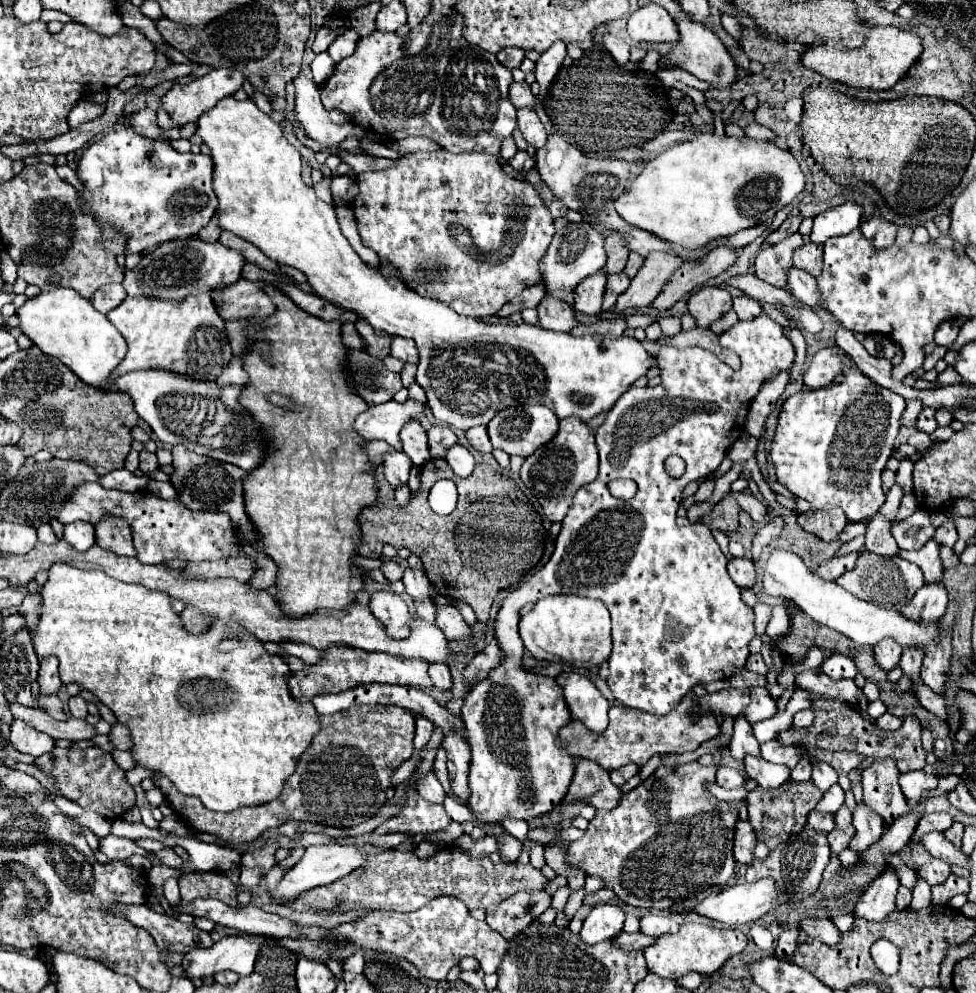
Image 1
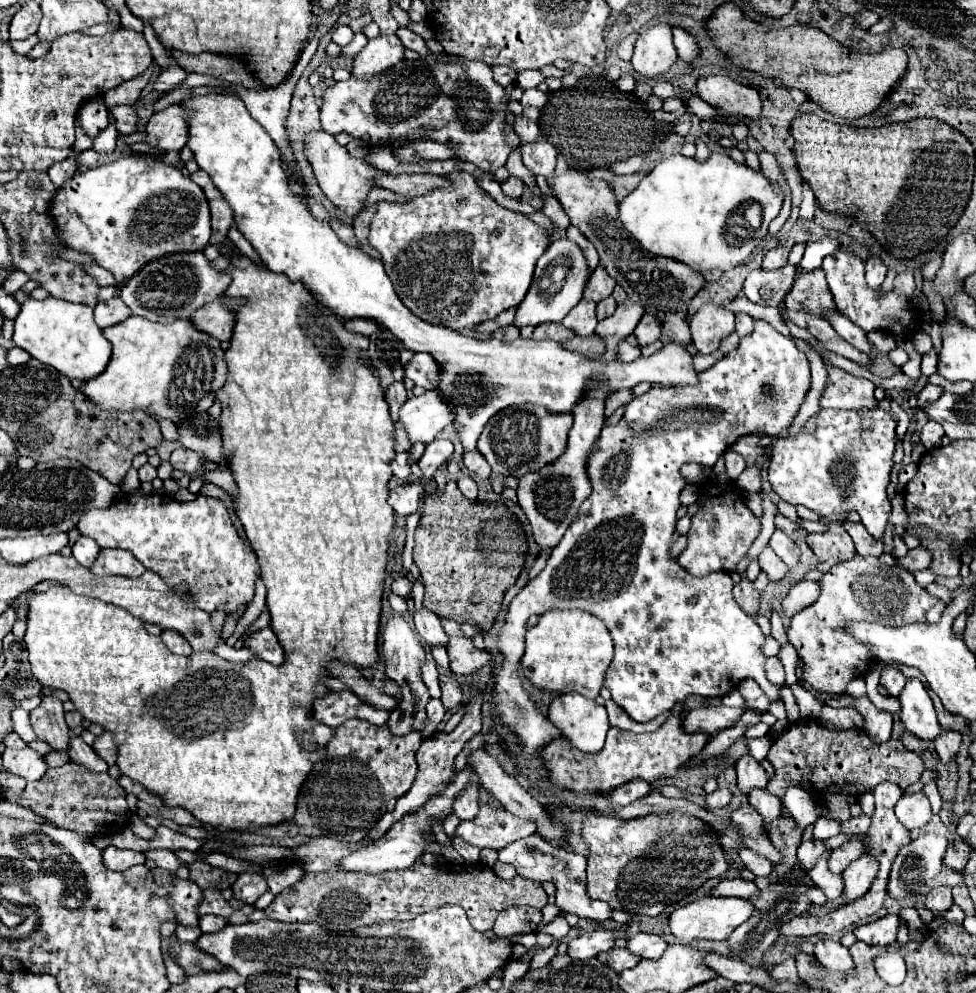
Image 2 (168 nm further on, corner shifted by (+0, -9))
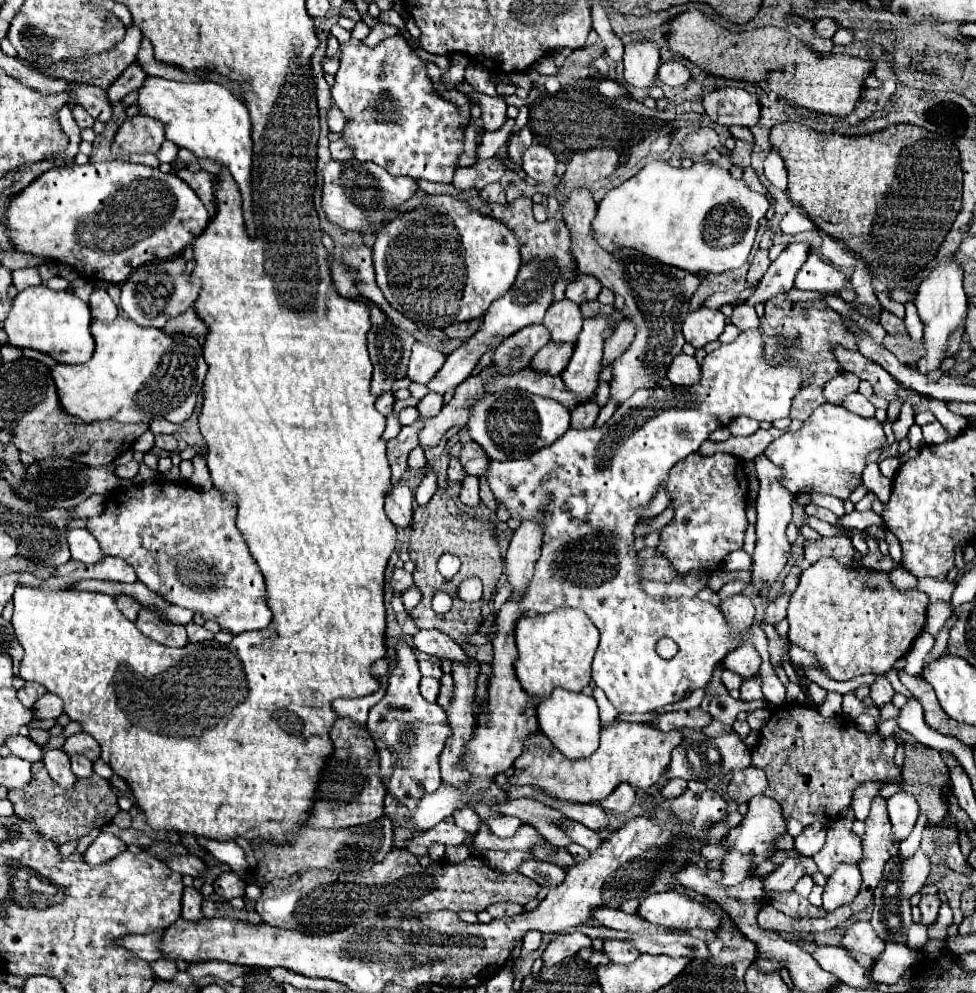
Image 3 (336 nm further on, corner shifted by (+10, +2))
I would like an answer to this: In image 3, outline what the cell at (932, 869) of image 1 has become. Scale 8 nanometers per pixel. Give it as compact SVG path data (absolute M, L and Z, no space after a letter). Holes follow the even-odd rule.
M922 895L922 901L920 901L918 907L920 907L920 911L922 911L920 923L922 923L924 927L928 927L928 925L932 925L932 923L936 921L936 917L938 917L940 899L938 899L938 895Z

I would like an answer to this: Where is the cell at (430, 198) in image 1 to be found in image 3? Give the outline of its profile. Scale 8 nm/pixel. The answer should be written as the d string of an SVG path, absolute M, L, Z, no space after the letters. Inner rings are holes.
M426 195L428 205L404 213L390 221L376 237L374 269L376 283L386 301L420 327L444 329L452 323L482 317L492 301L500 299L512 285L520 269L520 243L516 235L496 219L472 211L464 201L450 195Z

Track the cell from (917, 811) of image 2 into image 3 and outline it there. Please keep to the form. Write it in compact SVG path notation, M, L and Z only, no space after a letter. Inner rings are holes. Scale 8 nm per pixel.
M896 793L886 801L888 807L888 817L892 823L892 839L894 841L904 841L912 829L914 823L918 819L918 803L914 799L914 795L910 793Z

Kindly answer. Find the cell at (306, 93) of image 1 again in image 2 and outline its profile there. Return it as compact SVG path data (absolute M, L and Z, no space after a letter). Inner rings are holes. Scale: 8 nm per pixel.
M314 130L310 132L310 136L304 142L304 154L308 158L308 162L314 168L316 180L322 188L322 192L338 206L342 208L346 214L356 216L362 210L362 200L366 198L368 190L374 186L372 178L378 174L384 174L380 170L376 170L374 166L370 166L364 160L356 160L352 158L344 146L340 146L336 142L336 138L332 134L326 134L324 130Z

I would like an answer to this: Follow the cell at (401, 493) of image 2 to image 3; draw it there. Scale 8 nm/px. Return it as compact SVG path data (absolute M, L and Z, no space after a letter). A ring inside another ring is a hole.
M394 487L386 497L386 515L398 529L412 527L412 501L414 495L408 487Z

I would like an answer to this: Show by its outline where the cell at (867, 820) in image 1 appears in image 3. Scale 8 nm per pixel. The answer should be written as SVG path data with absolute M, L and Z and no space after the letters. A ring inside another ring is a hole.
M840 865L824 887L824 909L834 911L846 903L850 903L860 891L860 871L856 865Z

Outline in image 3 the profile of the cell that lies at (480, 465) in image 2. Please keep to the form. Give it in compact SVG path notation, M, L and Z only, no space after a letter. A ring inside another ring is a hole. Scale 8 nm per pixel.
M452 459L452 461L450 461L448 479L450 479L450 481L456 481L456 483L460 483L460 481L464 479L464 467L462 467L460 459Z

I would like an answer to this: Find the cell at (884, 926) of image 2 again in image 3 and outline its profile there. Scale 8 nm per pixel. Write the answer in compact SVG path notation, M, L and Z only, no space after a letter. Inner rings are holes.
M858 921L854 923L848 933L842 939L842 947L852 955L852 953L862 953L868 955L870 959L876 959L884 951L884 943L878 939L878 935L872 931L868 921Z

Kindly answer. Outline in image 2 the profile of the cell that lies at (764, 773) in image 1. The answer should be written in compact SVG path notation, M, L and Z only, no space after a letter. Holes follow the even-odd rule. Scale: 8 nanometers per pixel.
M752 790L748 794L748 802L762 814L764 824L768 824L772 818L778 818L782 814L780 798L770 794L768 790Z

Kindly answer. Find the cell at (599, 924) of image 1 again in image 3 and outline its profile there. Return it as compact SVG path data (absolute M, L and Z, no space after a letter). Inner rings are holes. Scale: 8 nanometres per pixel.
M574 931L574 933L566 933L566 935L558 935L542 953L542 961L546 967L558 965L562 963L566 957L574 957L580 949L590 947L592 939Z

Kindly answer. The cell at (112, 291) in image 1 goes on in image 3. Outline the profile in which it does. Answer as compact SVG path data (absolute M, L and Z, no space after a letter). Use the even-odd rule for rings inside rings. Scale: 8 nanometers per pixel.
M94 289L90 295L90 309L94 319L104 319L104 321L112 321L118 317L118 309L114 305L114 301L110 299L110 295L106 293L106 289Z

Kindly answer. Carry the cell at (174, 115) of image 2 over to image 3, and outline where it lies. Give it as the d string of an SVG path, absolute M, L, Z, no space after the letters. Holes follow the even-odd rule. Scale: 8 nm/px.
M130 117L116 131L112 141L112 153L118 159L126 159L132 153L158 153L164 143L164 127L150 117Z

